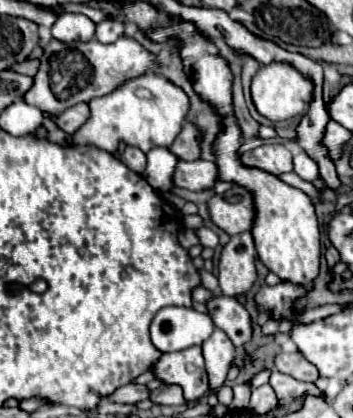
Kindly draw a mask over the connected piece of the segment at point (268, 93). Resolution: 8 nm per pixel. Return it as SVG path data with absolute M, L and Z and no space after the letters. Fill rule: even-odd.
M273 62L269 66L263 66L251 84L251 96L257 106L257 110L269 118L269 120L289 120L293 116L305 114L311 100L313 100L313 82L303 76L299 70L295 70L291 64L285 62Z

